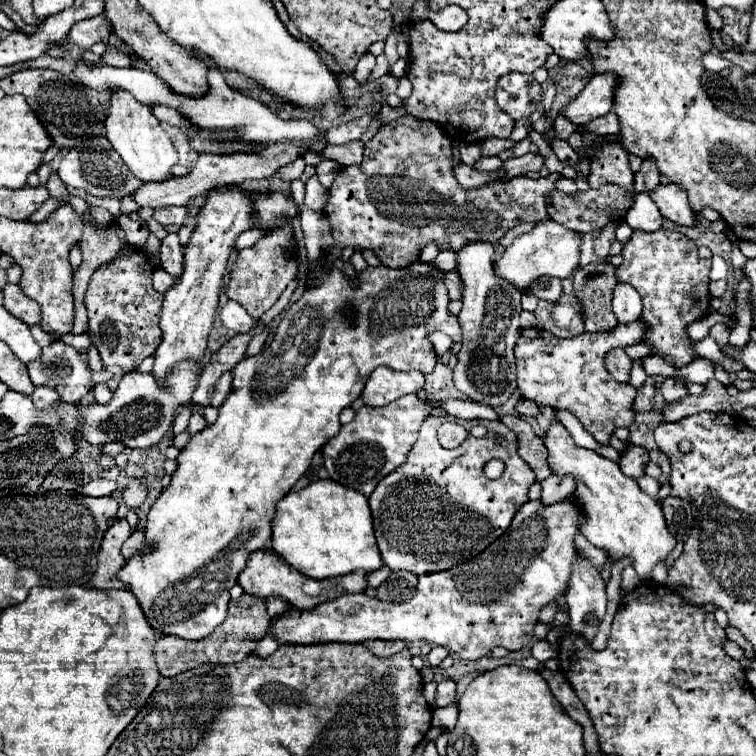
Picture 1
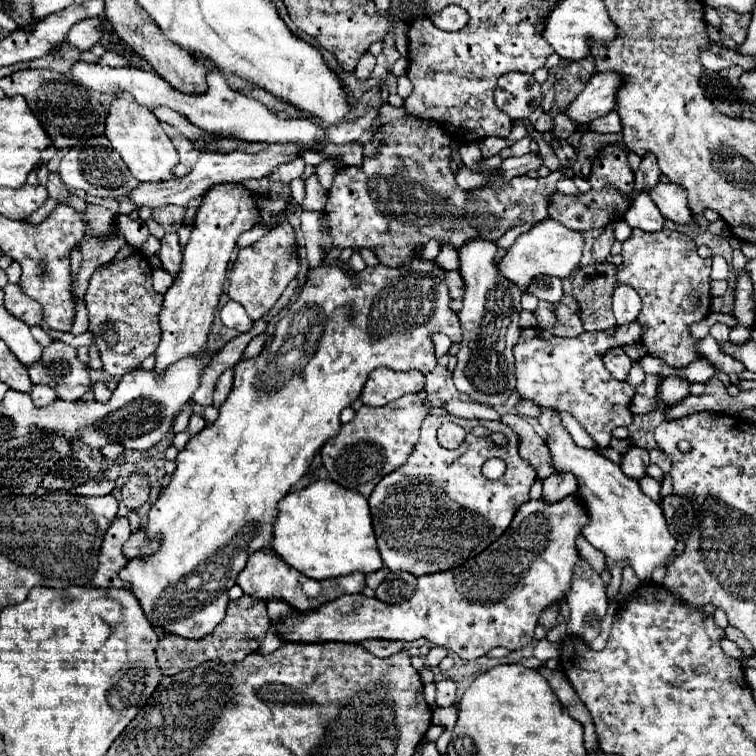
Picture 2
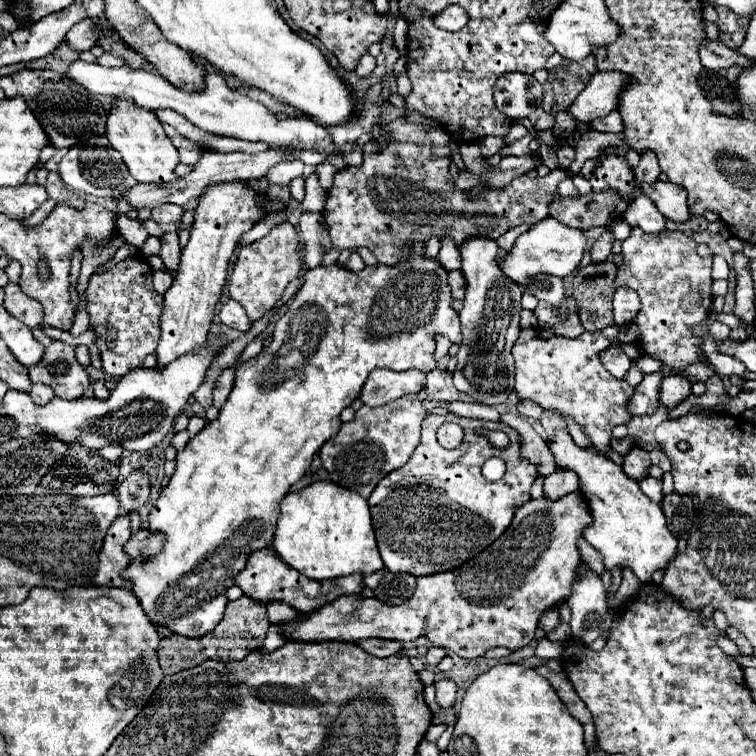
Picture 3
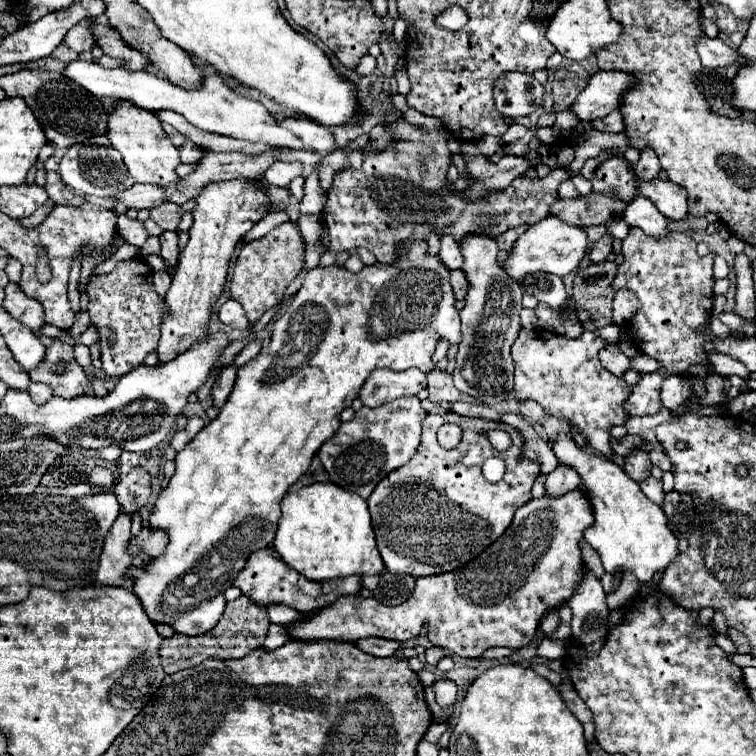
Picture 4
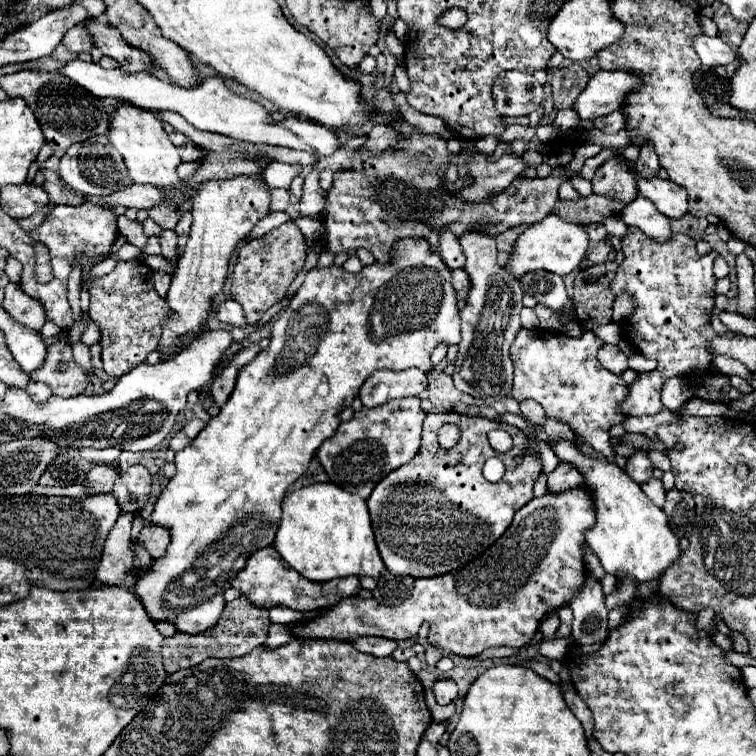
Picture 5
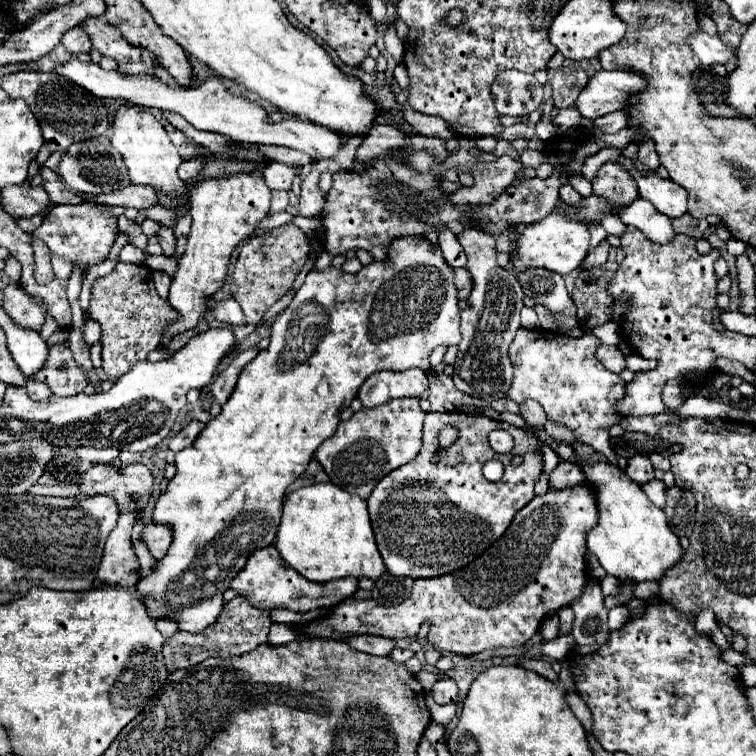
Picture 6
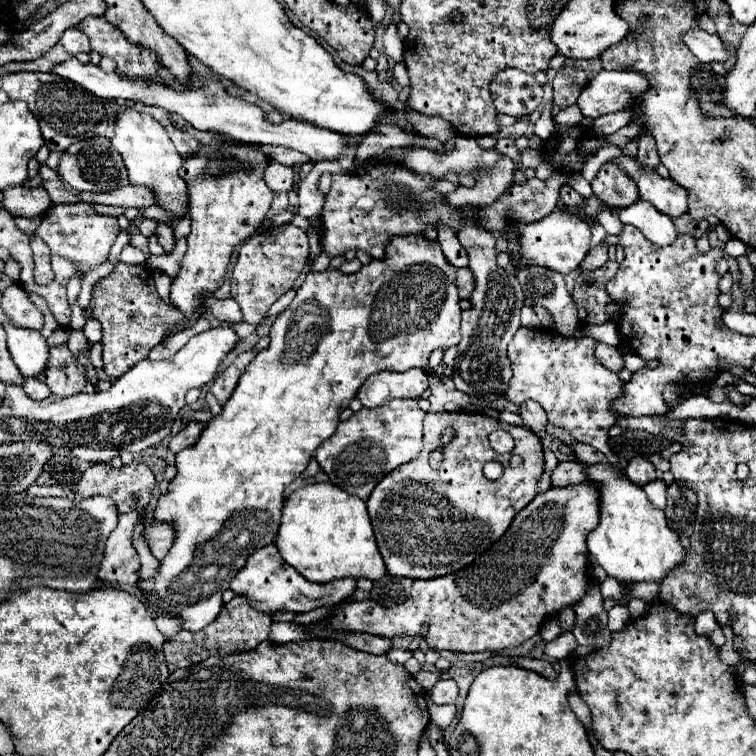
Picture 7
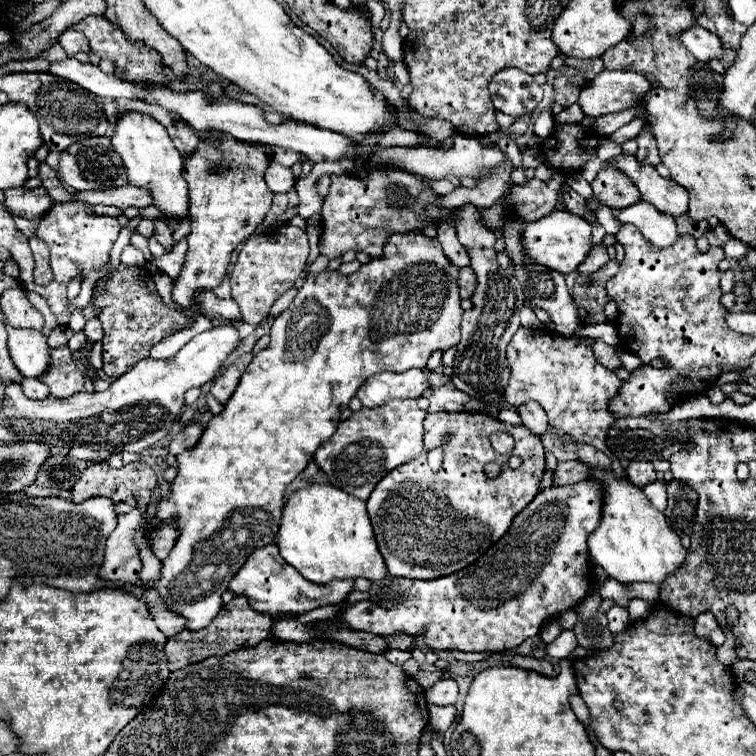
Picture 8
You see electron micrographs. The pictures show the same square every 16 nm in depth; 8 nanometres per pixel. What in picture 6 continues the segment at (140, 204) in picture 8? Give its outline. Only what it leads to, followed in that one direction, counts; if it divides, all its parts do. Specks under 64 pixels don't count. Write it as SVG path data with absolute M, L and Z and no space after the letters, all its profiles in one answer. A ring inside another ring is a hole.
M132 184L126 186L124 190L116 190L112 194L104 194L98 196L98 202L108 204L108 206L132 206L132 208L150 208L156 206L156 200L160 200L160 196L156 196L154 188L148 186L140 186L140 184Z

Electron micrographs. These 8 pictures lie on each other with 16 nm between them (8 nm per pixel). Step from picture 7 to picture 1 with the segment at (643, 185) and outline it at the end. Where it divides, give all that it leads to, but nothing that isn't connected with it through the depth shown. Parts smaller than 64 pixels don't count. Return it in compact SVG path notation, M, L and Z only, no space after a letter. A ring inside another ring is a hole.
M660 184L656 192L652 192L652 200L656 202L660 214L672 220L678 226L698 226L698 214L692 212L686 192L676 184Z

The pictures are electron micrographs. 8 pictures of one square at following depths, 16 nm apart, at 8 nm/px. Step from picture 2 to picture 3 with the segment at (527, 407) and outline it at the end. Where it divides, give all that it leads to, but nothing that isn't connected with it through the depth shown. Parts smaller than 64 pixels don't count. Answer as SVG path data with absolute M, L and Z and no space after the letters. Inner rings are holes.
M520 400L518 402L518 414L538 420L542 416L542 408L536 402L532 402L532 400Z

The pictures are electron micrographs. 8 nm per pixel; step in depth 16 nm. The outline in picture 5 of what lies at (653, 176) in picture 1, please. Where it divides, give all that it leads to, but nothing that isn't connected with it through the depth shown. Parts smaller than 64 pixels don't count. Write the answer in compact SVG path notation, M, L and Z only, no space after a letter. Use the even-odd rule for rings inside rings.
M640 148L640 158L638 158L634 170L642 178L656 176L658 170L660 170L660 162L658 162L656 152L652 152L652 148Z

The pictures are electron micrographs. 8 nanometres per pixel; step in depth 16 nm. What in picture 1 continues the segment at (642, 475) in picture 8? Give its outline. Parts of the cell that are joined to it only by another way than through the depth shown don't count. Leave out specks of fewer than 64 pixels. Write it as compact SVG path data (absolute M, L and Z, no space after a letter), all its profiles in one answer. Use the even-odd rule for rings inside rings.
M628 444L624 452L620 452L618 466L626 476L640 478L644 474L644 464L648 462L648 450L636 444Z

